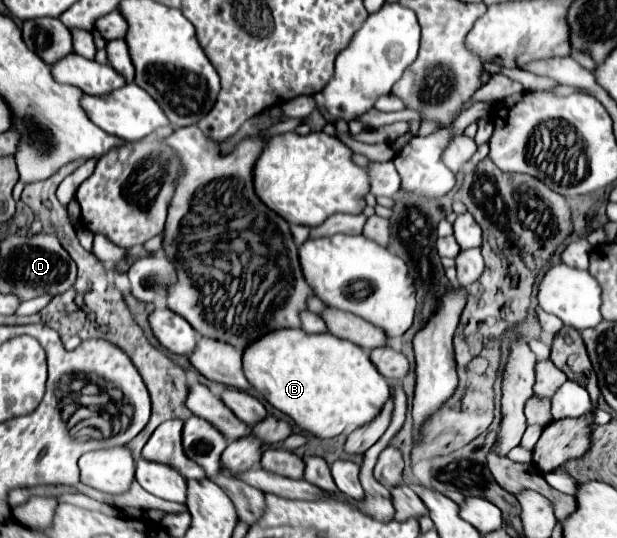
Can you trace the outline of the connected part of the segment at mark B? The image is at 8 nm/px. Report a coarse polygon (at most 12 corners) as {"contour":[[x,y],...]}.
{"contour":[[274,330],[244,376],[304,432],[334,438],[388,400],[368,354]]}

